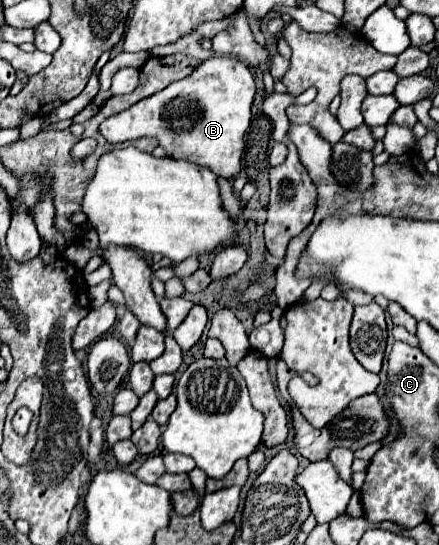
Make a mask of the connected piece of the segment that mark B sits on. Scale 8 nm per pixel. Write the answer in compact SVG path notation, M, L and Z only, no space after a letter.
M213 56L193 70L191 76L171 82L165 90L107 118L99 126L99 134L111 144L153 136L169 158L189 160L211 168L217 176L233 178L241 170L245 152L243 138L251 124L253 96L255 82L249 66L233 56Z

